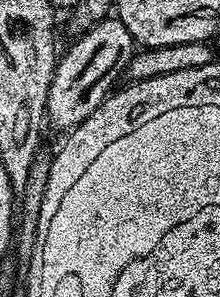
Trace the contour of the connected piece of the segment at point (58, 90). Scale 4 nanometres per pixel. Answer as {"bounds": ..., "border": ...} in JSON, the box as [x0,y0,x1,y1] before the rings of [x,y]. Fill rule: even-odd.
{"bounds":[46,18,134,130],"border":[[[118,18],[98,22],[90,30],[79,33],[75,39],[65,52],[63,49],[62,55],[57,59],[50,82],[46,120],[49,125],[52,123],[54,127],[64,128],[63,130],[76,128],[86,118],[90,118],[94,110],[102,107],[121,83],[134,53],[130,30],[126,30]]]}

